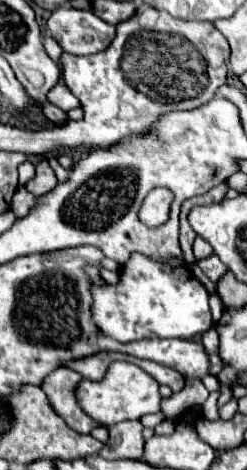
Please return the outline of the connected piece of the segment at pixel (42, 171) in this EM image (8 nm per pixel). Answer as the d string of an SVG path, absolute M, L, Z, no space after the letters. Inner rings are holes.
M43 159L41 163L37 163L37 173L35 173L35 177L25 185L25 189L31 191L35 197L41 197L41 195L53 191L55 185L57 185L55 171L53 171L51 165L47 163L47 159Z

